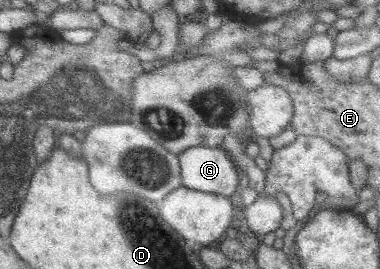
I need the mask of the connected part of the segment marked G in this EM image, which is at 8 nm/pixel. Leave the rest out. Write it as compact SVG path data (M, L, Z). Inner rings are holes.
M186 147L177 157L183 187L227 197L236 190L236 166L220 147Z

